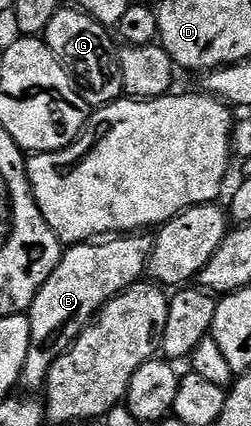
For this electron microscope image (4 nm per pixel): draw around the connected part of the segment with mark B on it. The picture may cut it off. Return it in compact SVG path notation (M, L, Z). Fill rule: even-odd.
M119 236L98 244L72 246L64 253L51 279L37 292L29 311L31 339L21 379L22 389L27 389L24 391L42 391L51 365L74 344L80 332L91 325L91 319L111 299L130 290L142 279L139 277L144 277L151 247L152 243L146 242L143 236Z

